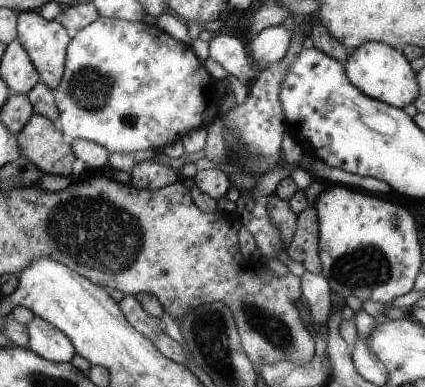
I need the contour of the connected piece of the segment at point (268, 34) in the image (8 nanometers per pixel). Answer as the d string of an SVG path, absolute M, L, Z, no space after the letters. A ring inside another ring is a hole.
M282 24L264 28L252 38L251 58L265 68L274 62L280 62L290 47L292 34Z

